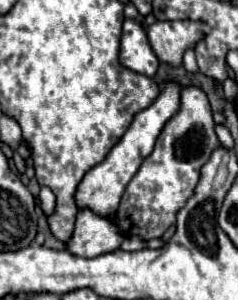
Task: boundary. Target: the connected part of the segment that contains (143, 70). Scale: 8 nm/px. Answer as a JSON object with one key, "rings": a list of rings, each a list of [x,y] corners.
{"rings":[[[125,20],[123,38],[121,38],[121,64],[133,72],[155,76],[159,60],[149,46],[145,28],[137,20]]]}

